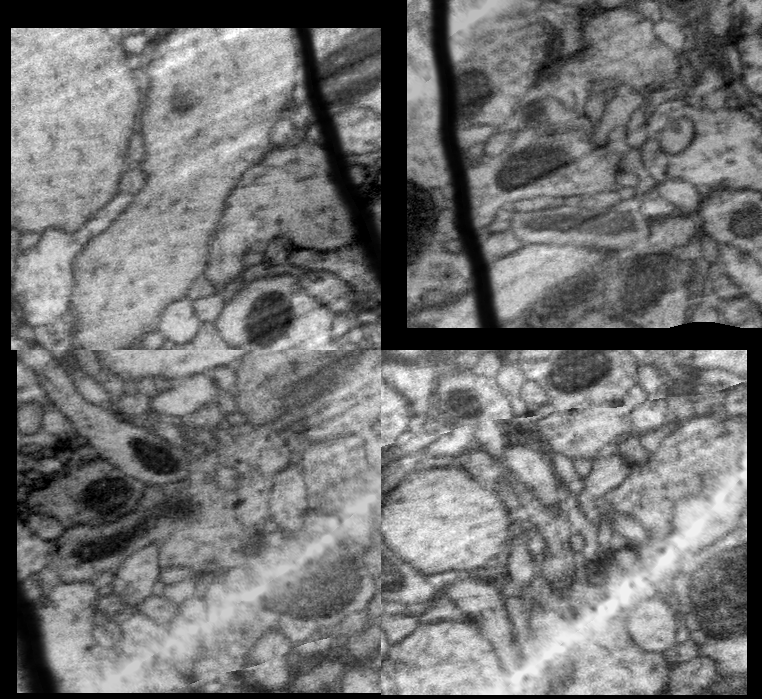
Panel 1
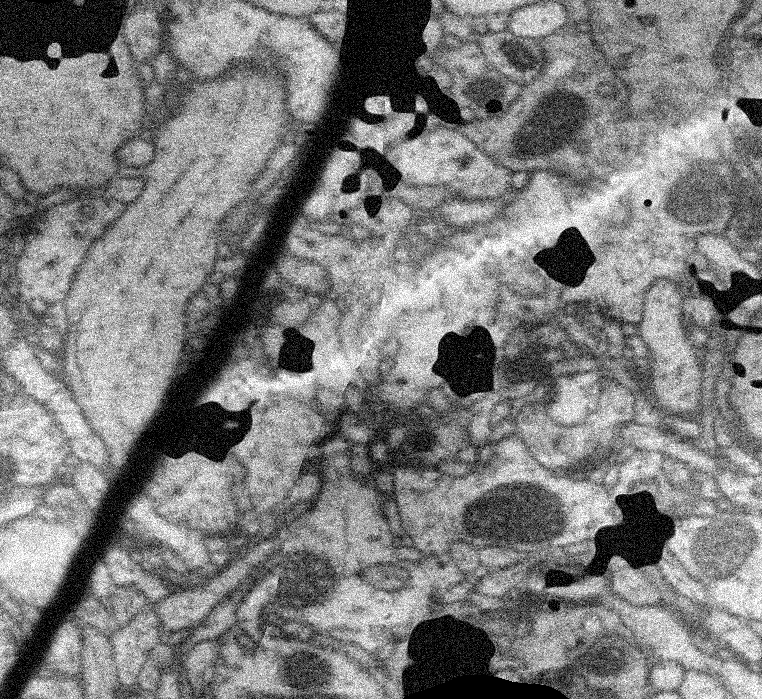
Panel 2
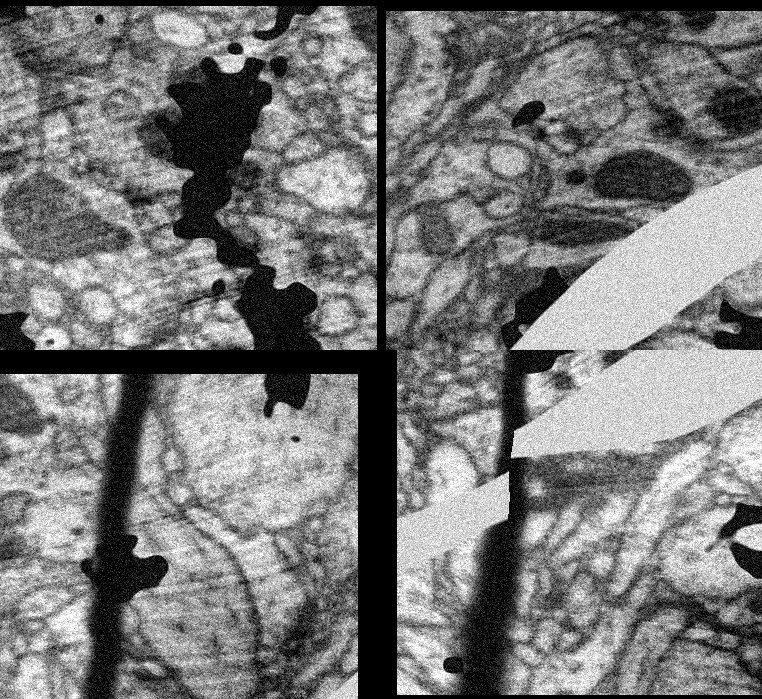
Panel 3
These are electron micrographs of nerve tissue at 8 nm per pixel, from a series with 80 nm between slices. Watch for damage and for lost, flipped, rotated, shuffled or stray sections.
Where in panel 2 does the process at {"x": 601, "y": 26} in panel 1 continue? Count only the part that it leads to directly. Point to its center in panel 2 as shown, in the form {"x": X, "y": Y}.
{"x": 577, "y": 448}

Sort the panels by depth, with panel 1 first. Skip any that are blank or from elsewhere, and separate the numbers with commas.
1, 3, 2

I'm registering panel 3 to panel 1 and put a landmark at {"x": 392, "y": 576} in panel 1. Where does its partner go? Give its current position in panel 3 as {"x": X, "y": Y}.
{"x": 760, "y": 598}

